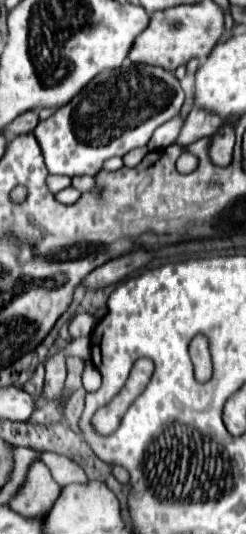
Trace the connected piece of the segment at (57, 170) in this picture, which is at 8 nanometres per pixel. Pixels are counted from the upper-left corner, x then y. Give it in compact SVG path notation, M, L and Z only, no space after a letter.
M130 62L126 70L116 68L110 72L100 72L94 80L88 82L88 86L78 96L72 98L72 102L58 108L50 118L38 122L38 126L34 128L34 136L42 148L44 162L50 174L62 174L70 178L84 174L94 176L108 158L124 156L134 148L146 146L154 130L164 122L172 120L172 116L180 112L182 102L184 102L184 92L172 72L166 72L158 66Z

